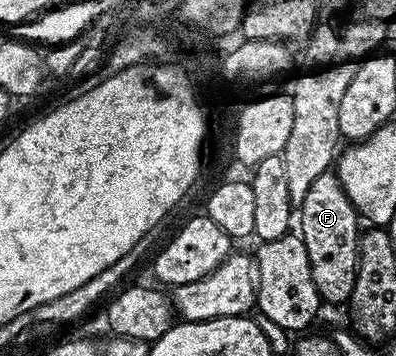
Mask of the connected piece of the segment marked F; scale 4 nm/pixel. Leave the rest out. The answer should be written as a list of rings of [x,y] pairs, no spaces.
[[[332,170],[325,171],[311,184],[307,197],[299,204],[299,234],[307,245],[307,258],[311,261],[311,278],[319,289],[322,304],[348,304],[351,289],[355,289],[357,250],[361,240],[362,224],[357,210],[351,205],[343,185]]]

